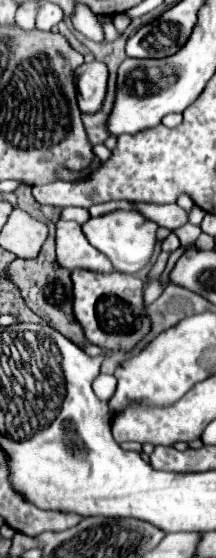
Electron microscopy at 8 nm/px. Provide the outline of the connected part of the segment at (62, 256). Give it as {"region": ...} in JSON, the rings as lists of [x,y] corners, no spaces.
{"region":[[[66,220],[56,222],[56,256],[60,266],[68,270],[74,268],[86,268],[94,272],[114,270],[110,260],[86,240],[78,222]]]}

